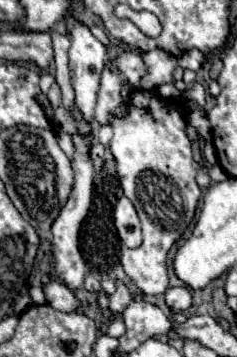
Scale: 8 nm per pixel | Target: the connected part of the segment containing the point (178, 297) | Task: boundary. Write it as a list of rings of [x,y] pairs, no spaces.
[[[169,287],[165,293],[165,301],[171,307],[171,311],[187,311],[193,299],[187,287]]]

